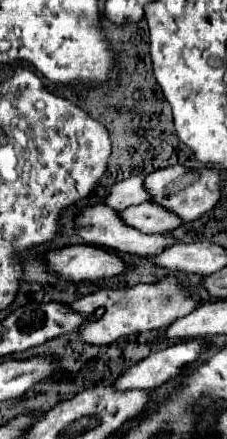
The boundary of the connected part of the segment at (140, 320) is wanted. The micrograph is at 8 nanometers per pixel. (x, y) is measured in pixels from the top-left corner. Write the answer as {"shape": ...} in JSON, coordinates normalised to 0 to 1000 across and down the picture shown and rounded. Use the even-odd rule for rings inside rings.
{"shape":[[[740,629],[696,647],[608,647],[564,661],[423,661],[300,697],[370,724],[370,738],[352,738],[335,752],[344,774],[405,788],[476,788],[564,761],[731,747],[767,729],[846,711],[863,702],[863,683],[828,665],[793,661],[767,629]],[[432,702],[458,702],[458,715],[441,724],[414,724],[414,711]]]}

